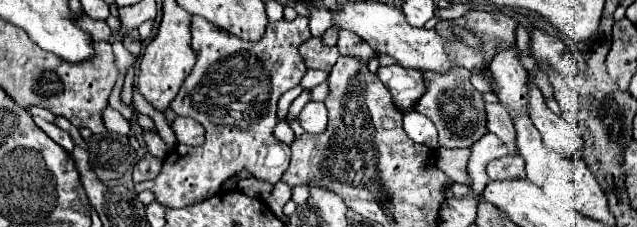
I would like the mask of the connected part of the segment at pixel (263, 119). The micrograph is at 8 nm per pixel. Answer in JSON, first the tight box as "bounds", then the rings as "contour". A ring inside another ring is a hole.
{"bounds":[134,16,310,208],"contour":[[[192,16],[190,32],[196,66],[170,108],[176,116],[198,120],[206,130],[206,142],[198,148],[176,146],[164,158],[162,170],[154,180],[134,186],[136,192],[154,192],[156,200],[168,208],[184,208],[214,196],[222,182],[242,170],[248,170],[258,180],[276,184],[290,162],[290,148],[272,134],[278,122],[276,104],[284,92],[300,84],[308,70],[298,52],[290,52],[290,46],[296,48],[302,40],[310,38],[308,16],[268,22],[264,36],[256,42],[246,42],[226,30],[218,30],[218,26],[202,16]]]}

